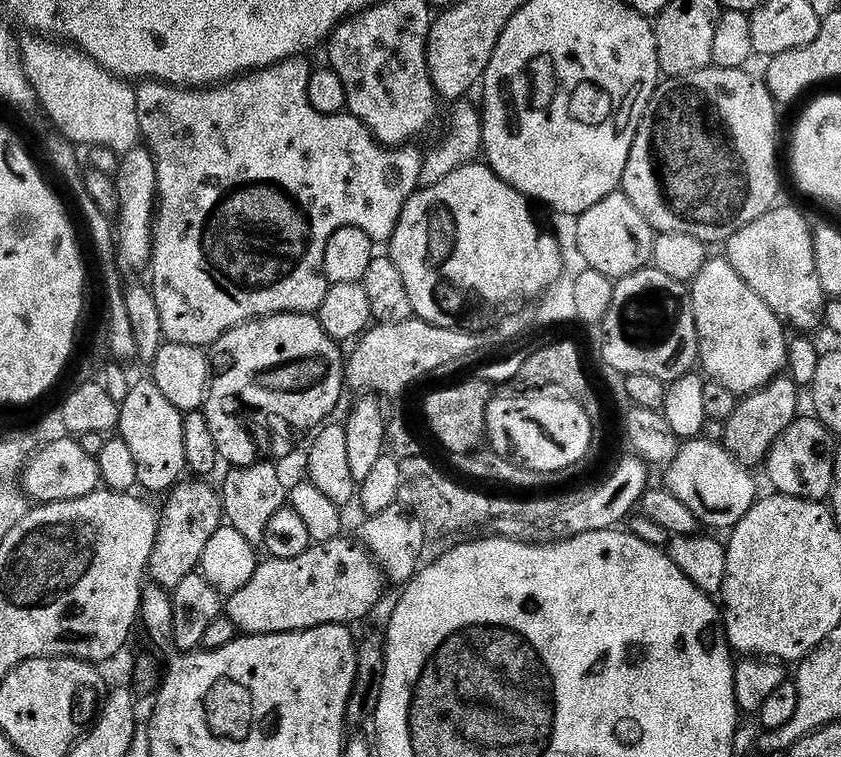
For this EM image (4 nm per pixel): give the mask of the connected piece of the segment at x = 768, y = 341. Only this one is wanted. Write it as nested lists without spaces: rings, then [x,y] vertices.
[[[705,259],[690,281],[696,348],[700,351],[700,364],[704,367],[708,380],[717,380],[731,392],[747,394],[763,387],[785,367],[789,337],[784,336],[785,325],[773,314],[770,306],[766,306],[766,302],[762,302],[762,298],[758,298],[758,294],[754,294],[754,290],[746,286],[746,282],[742,282],[742,278],[728,264],[727,259],[719,259]]]

